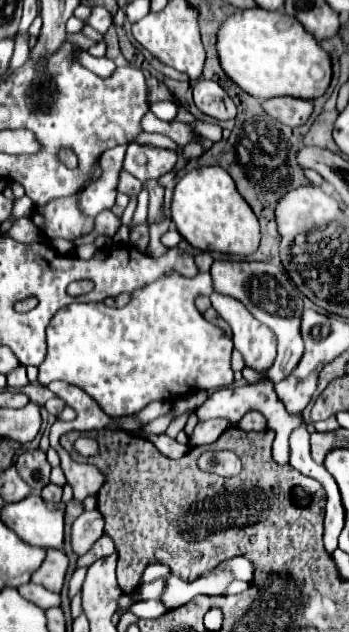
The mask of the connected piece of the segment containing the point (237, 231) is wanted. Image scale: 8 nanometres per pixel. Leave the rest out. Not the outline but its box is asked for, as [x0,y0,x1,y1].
[171,167,261,257]

